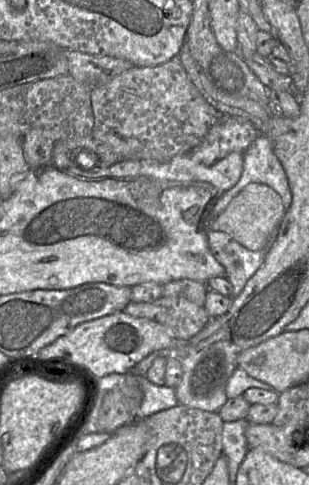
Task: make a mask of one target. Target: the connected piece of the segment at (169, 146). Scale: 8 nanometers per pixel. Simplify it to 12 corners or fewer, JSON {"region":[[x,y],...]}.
{"region":[[178,58],[91,91],[117,162],[188,154],[216,118]]}

